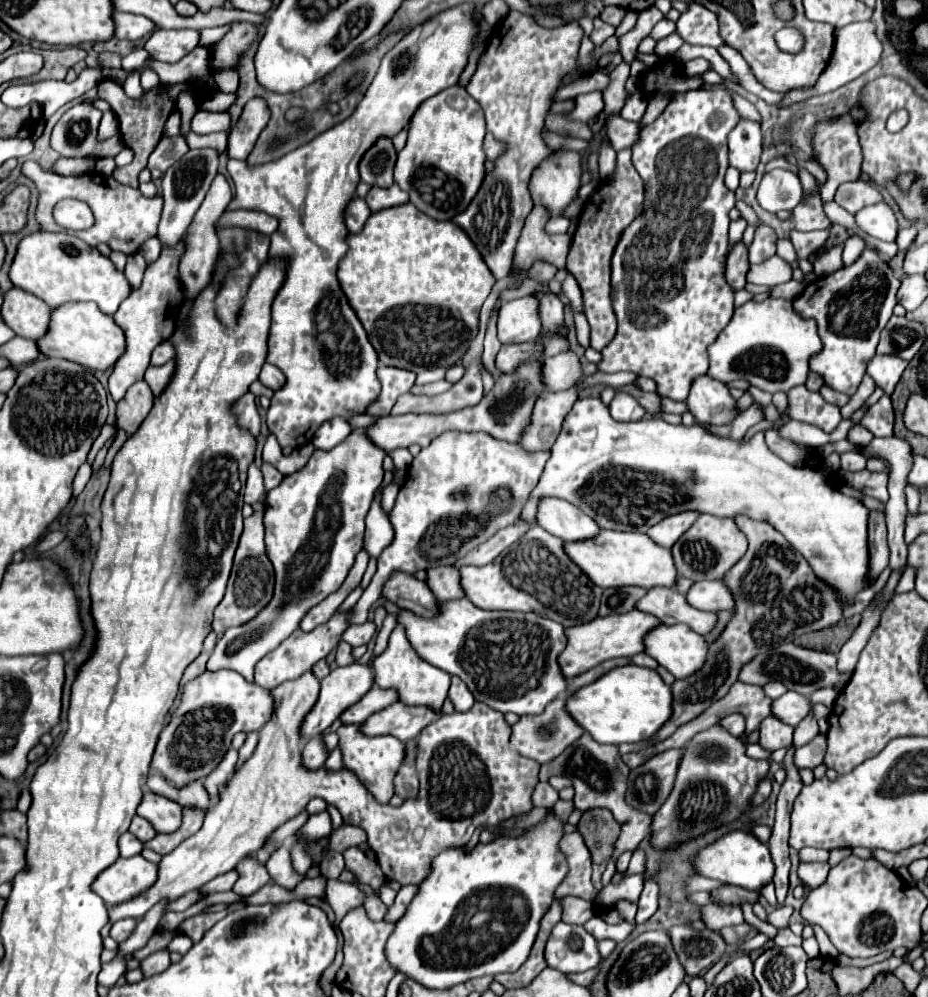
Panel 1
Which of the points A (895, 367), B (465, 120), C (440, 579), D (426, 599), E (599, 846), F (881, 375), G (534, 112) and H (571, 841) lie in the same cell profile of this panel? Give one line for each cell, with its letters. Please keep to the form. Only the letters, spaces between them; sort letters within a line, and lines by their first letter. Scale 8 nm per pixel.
A F
B
C
D
E
G
H

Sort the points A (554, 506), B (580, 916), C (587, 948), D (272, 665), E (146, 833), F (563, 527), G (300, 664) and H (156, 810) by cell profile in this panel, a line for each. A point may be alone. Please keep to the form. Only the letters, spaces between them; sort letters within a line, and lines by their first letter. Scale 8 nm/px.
A F
B
C
D G
E
H

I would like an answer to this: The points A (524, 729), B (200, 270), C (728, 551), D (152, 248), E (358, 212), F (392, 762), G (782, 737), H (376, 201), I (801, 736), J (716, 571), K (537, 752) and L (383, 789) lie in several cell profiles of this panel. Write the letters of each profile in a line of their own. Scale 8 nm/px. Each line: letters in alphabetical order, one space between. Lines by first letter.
A K
B
C J
D
E
F L
G
H
I

